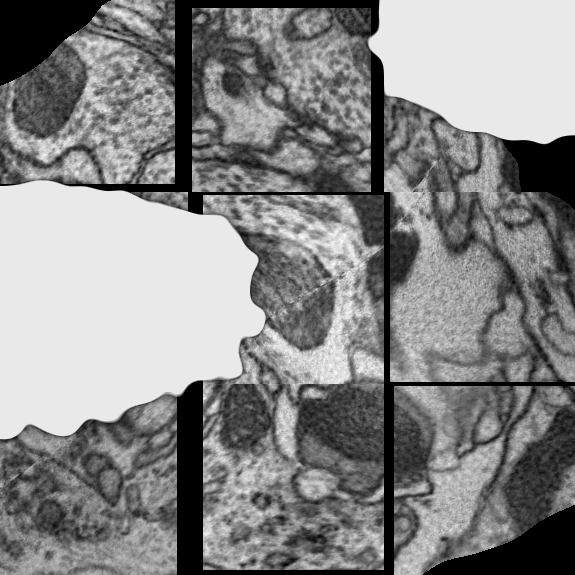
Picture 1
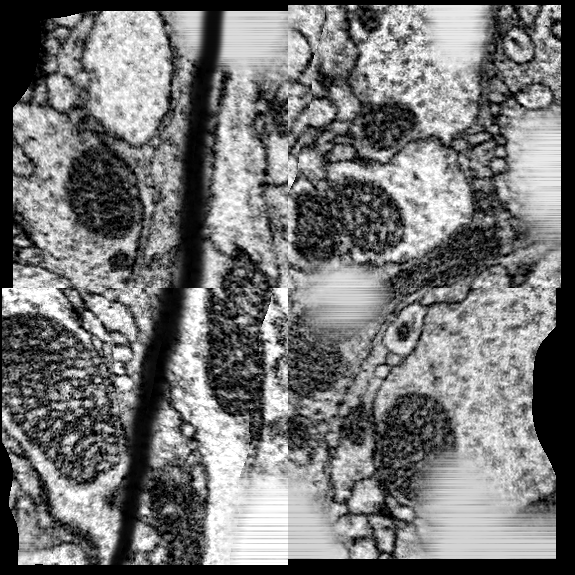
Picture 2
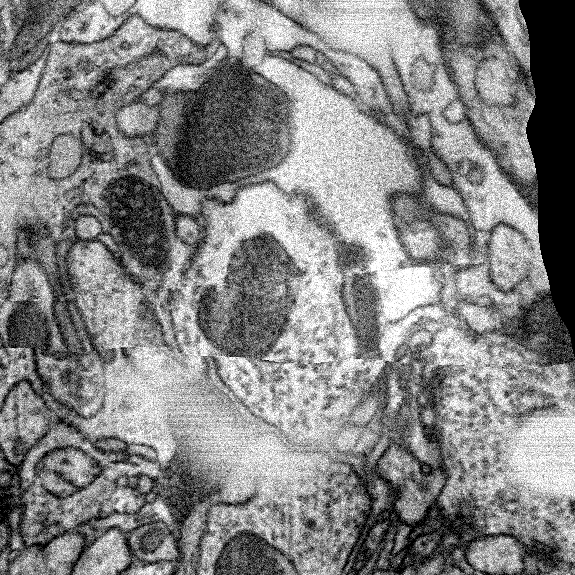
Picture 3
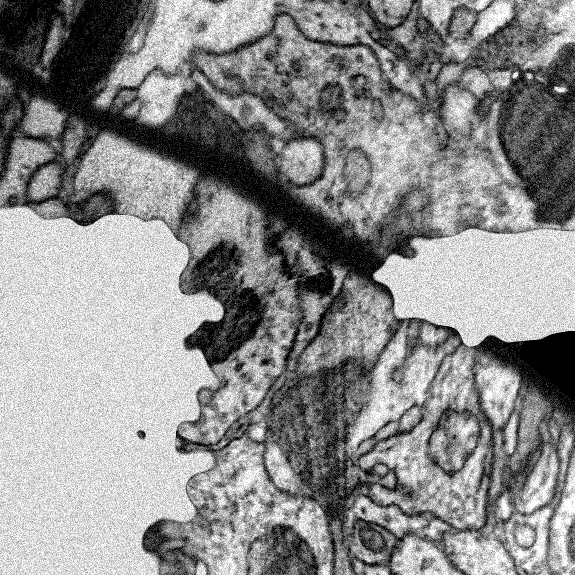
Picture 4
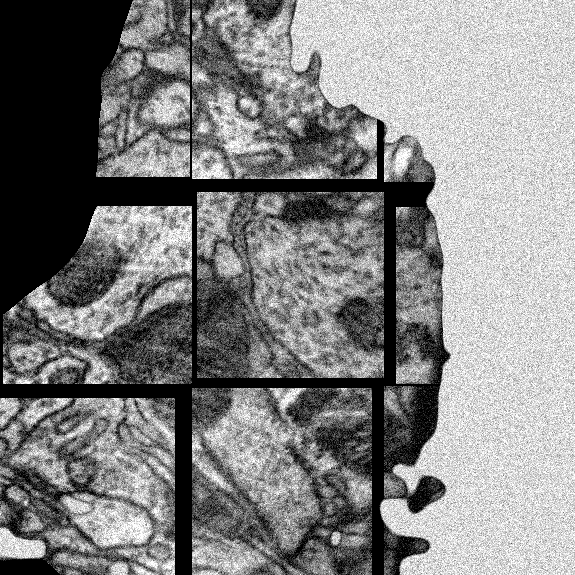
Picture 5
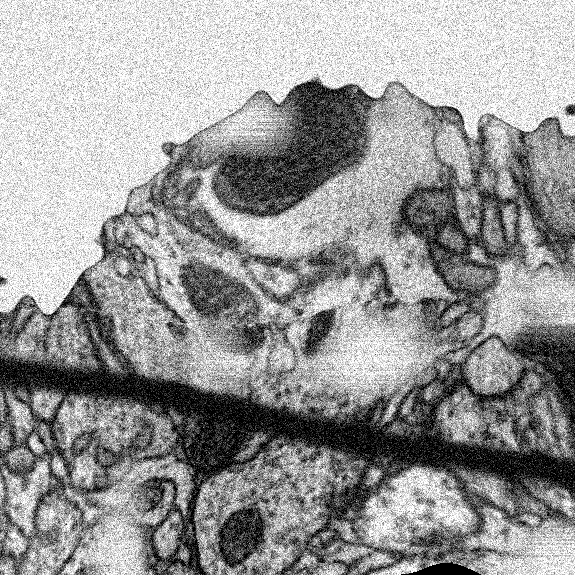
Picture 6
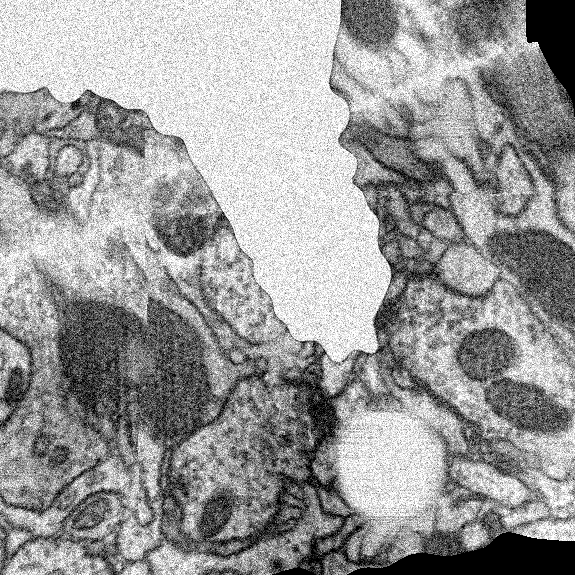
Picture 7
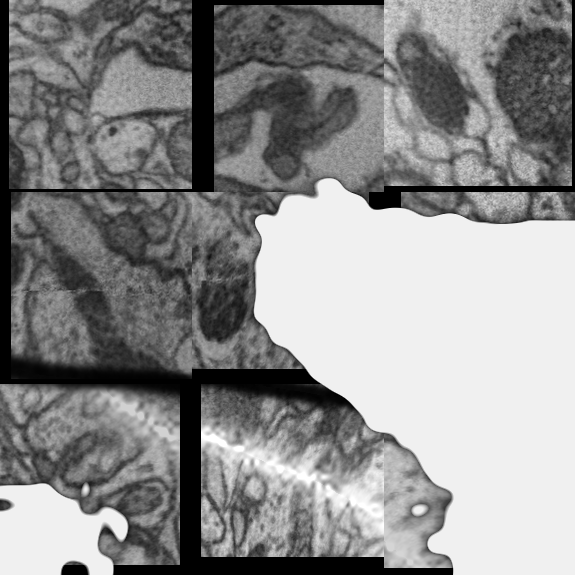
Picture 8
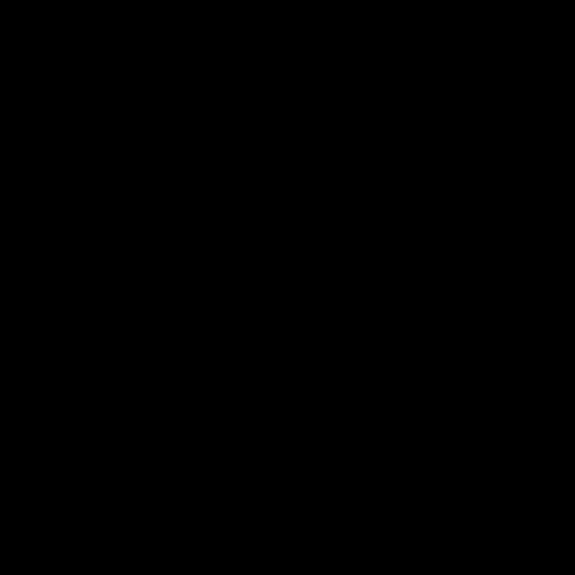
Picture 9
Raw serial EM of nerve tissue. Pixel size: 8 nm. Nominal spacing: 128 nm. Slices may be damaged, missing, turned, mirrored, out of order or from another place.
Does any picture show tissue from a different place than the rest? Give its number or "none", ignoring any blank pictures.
2

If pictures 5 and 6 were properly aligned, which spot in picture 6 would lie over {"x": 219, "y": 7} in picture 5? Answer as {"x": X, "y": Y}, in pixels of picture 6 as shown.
{"x": 551, "y": 504}

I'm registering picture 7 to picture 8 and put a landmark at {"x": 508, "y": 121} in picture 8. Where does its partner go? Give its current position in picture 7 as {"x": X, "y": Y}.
{"x": 448, "y": 43}

